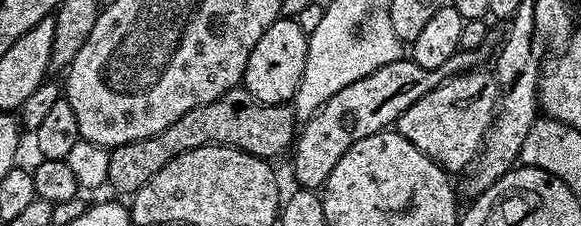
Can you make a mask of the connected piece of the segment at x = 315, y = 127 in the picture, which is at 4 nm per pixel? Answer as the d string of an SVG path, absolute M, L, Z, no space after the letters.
M460 49L451 56L451 60L447 60L447 64L443 64L437 70L419 68L419 64L411 60L392 62L371 72L371 76L363 76L363 80L355 80L355 84L347 84L347 88L339 88L339 92L335 92L335 96L331 96L327 104L319 107L310 118L304 119L296 135L295 145L291 150L296 185L312 191L324 187L327 176L331 176L331 168L339 164L347 148L351 148L367 136L392 127L398 116L407 112L411 104L415 104L415 100L427 96L431 88L443 84L445 79L478 69L484 63L481 61L484 60L485 53L484 49Z

